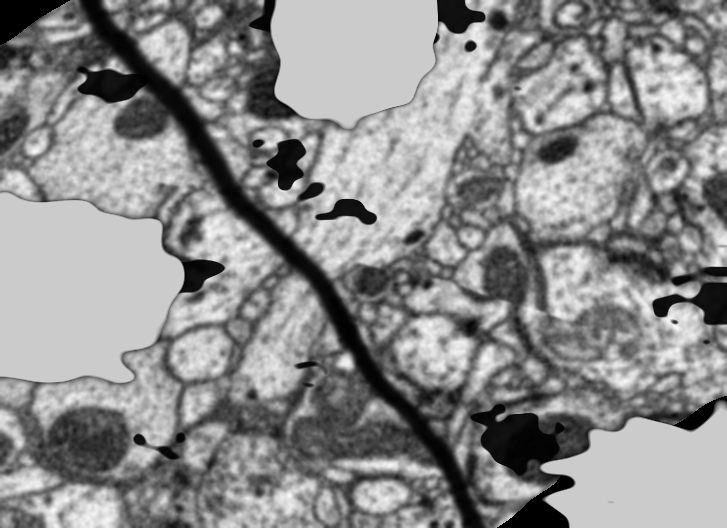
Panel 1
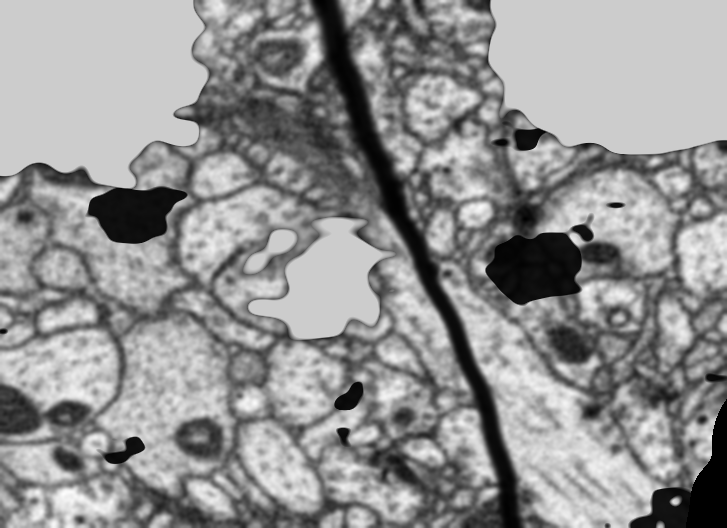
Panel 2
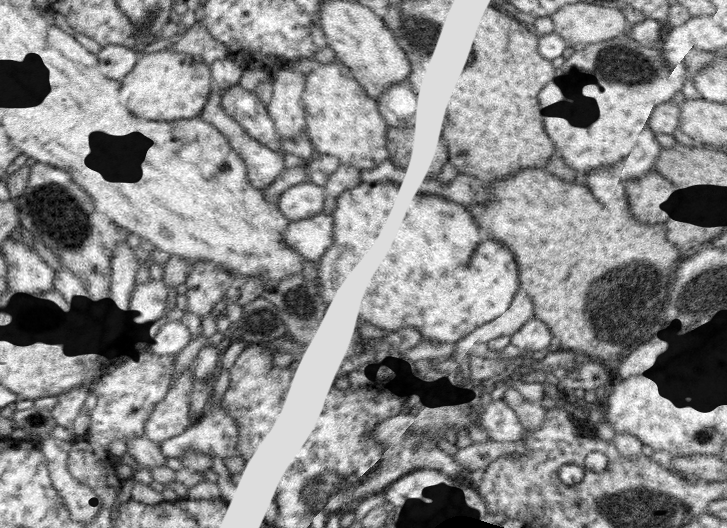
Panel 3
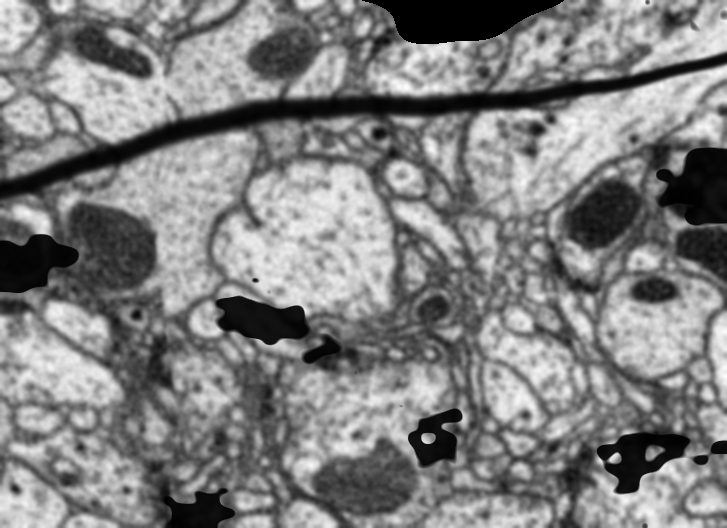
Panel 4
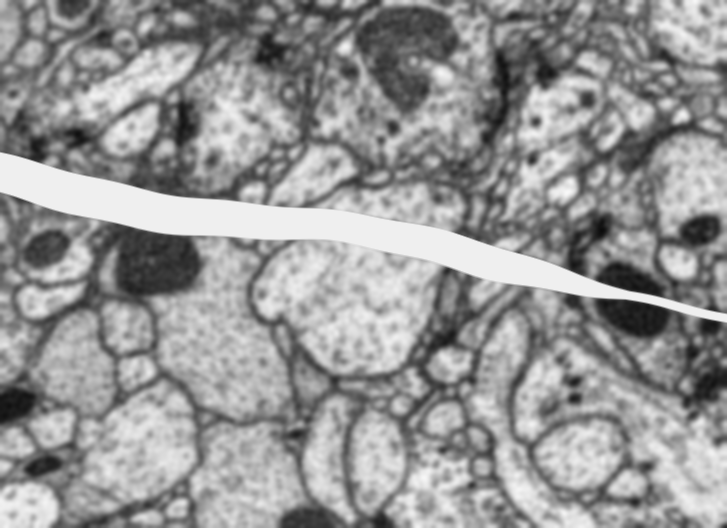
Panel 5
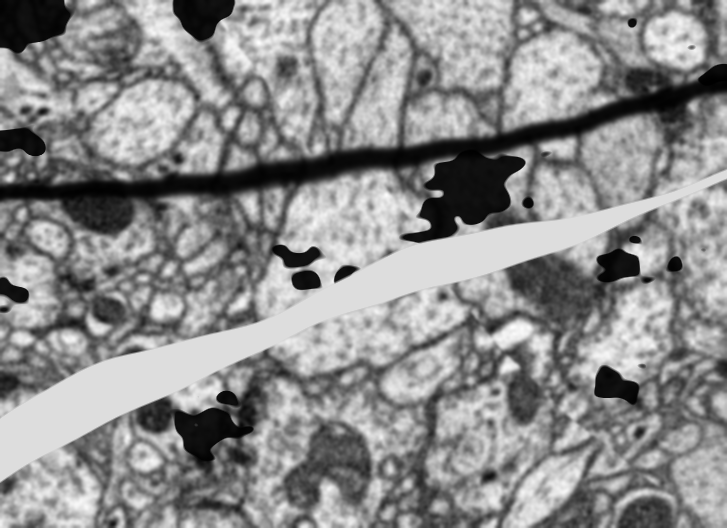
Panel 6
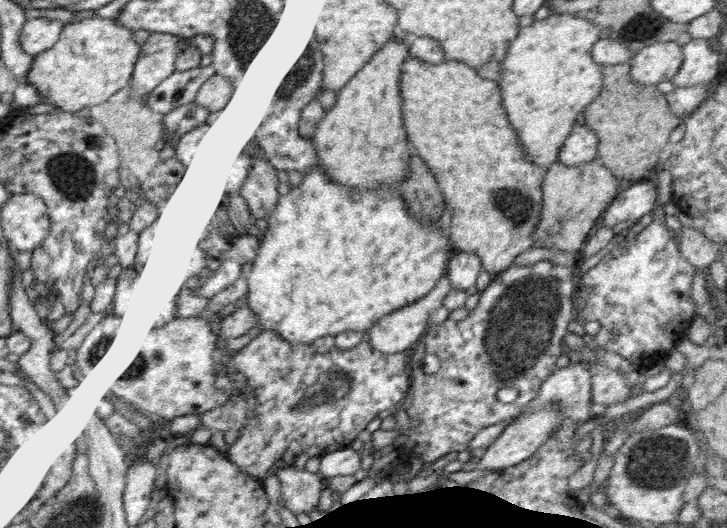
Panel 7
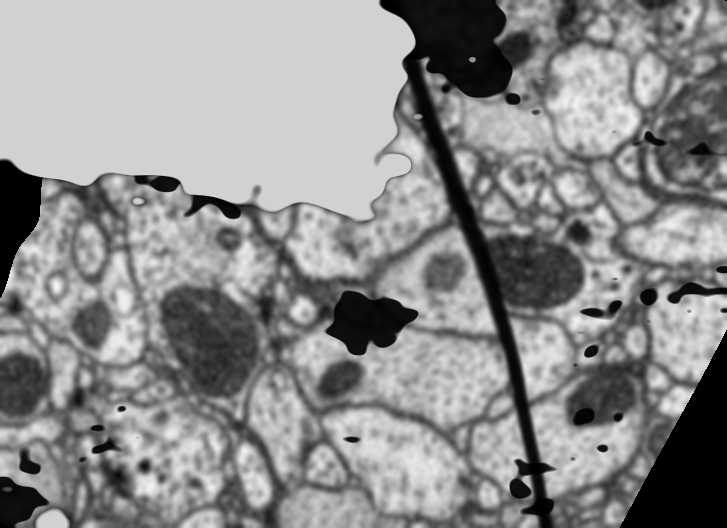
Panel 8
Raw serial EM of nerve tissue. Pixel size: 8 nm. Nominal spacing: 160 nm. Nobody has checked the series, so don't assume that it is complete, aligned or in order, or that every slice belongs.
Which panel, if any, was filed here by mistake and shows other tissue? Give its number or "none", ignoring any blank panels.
none

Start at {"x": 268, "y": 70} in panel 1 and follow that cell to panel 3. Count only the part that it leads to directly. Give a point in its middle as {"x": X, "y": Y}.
{"x": 247, "y": 110}

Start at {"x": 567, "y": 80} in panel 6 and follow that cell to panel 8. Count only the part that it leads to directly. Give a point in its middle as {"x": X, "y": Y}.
{"x": 410, "y": 468}

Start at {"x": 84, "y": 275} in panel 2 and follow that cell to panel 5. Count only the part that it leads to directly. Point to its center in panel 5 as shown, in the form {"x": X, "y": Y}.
{"x": 128, "y": 327}

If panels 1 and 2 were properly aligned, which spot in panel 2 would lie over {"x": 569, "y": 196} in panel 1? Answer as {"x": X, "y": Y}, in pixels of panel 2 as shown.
{"x": 577, "y": 206}

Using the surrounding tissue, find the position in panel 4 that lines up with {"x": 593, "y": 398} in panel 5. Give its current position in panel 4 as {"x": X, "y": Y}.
{"x": 566, "y": 134}

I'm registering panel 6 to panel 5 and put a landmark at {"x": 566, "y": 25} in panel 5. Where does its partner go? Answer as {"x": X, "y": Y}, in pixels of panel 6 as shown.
{"x": 184, "y": 492}

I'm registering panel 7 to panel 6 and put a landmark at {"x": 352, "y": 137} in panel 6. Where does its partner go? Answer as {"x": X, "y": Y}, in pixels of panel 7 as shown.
{"x": 355, "y": 102}

